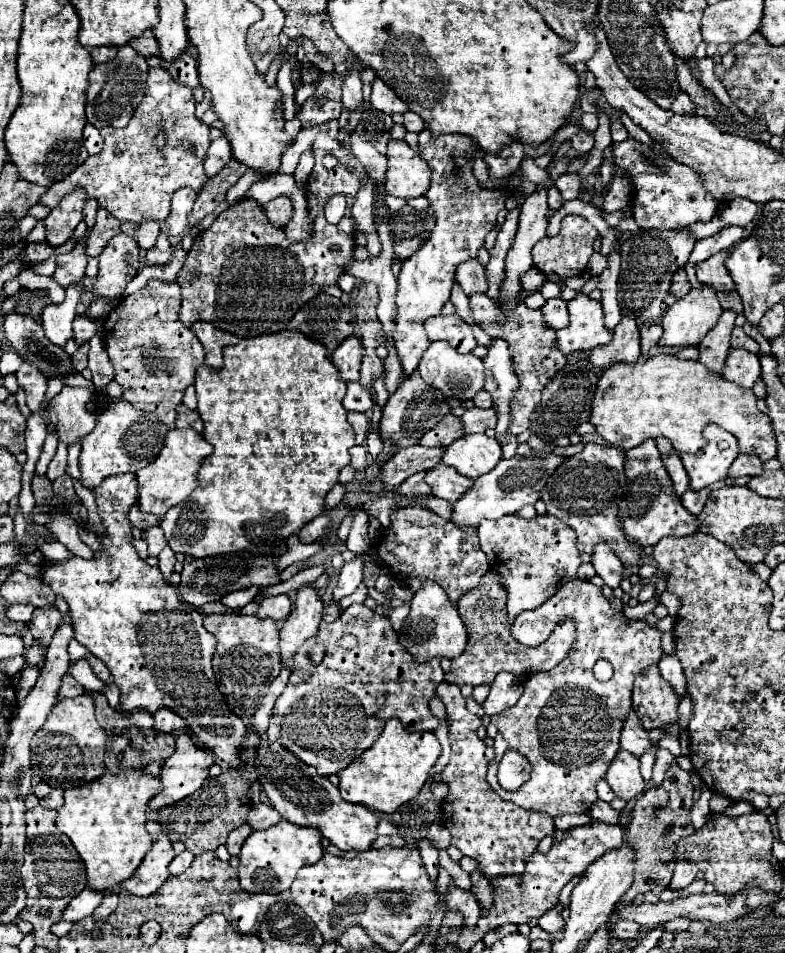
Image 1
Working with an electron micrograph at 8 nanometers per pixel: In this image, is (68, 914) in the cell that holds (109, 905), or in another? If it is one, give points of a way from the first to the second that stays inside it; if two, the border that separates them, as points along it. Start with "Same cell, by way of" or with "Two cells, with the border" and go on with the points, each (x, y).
Two cells, with the border (92, 916), (93, 911), (95, 911), (95, 909), (97, 909), (97, 907), (99, 907), (99, 905), (101, 905), (101, 903), (103, 902), (106, 892)

